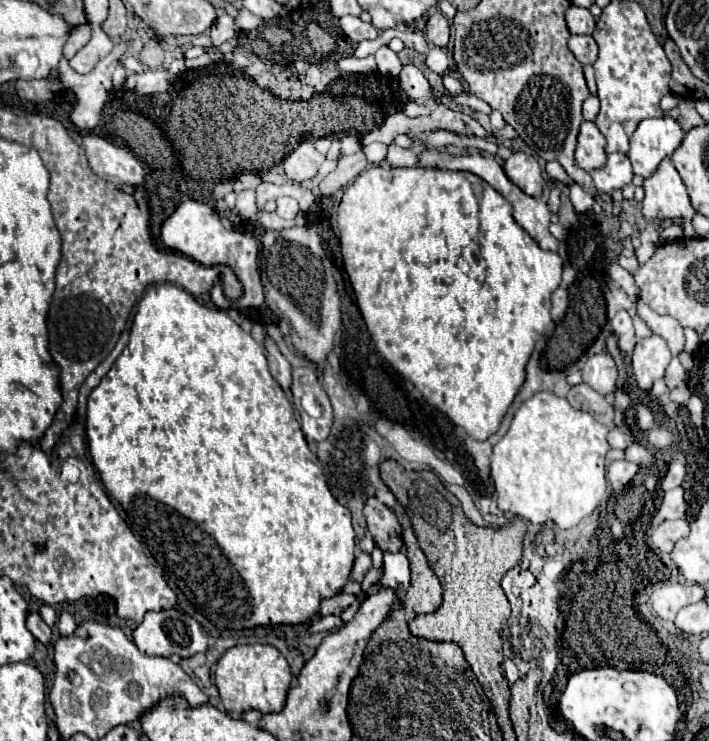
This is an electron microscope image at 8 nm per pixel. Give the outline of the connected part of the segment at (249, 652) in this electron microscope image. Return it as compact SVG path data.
M253 644L253 646L235 646L227 650L221 660L217 662L215 682L221 696L221 706L233 714L241 716L249 710L259 710L261 714L281 712L287 700L287 692L291 688L291 670L283 654L267 644Z

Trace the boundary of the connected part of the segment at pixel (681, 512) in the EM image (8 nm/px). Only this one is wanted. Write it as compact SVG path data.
M673 488L665 492L663 502L659 506L661 518L685 518L685 500L683 500L683 488Z

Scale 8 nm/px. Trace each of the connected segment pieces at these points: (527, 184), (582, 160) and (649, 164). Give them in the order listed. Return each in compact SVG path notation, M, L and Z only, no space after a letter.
M515 152L511 154L505 164L503 170L507 174L507 178L519 186L525 194L533 196L533 198L541 198L543 194L543 176L541 176L541 168L535 156L525 154L525 152Z
M583 122L577 150L575 150L577 166L583 170L595 170L599 166L605 166L607 154L605 154L605 136L599 132L599 128L593 122Z
M645 118L639 122L637 130L631 136L629 160L633 172L647 178L651 176L659 162L673 154L683 140L683 130L673 118Z

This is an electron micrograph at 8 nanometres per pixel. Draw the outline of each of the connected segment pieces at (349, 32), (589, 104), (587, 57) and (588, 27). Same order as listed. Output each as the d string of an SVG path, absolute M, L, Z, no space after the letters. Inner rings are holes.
M357 16L339 18L339 26L341 26L343 34L356 43L361 42L361 40L375 39L379 36L376 27L372 23L363 22Z
M587 96L583 102L583 118L585 120L595 120L599 114L599 98L597 96Z
M571 36L569 50L581 64L593 64L597 60L597 42L593 36Z
M571 4L571 8L565 14L565 20L571 34L593 34L595 30L595 18L587 8L579 8Z

